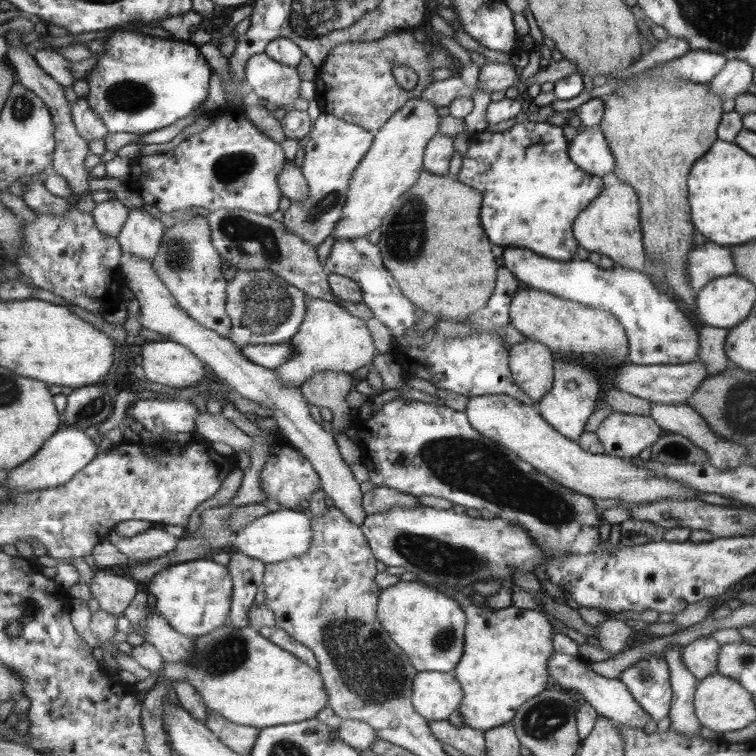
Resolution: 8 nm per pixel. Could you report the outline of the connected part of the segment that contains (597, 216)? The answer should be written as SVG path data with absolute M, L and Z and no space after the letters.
M611 177L601 196L592 202L577 217L574 224L574 237L581 242L582 248L588 252L604 254L617 265L626 269L644 271L648 267L648 258L642 243L640 230L640 205L636 190L629 183L619 182L618 178Z

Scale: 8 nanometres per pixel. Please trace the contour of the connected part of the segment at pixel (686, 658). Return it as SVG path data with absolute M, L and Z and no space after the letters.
M711 634L698 637L690 644L681 647L682 663L698 680L709 677L717 672L721 645Z

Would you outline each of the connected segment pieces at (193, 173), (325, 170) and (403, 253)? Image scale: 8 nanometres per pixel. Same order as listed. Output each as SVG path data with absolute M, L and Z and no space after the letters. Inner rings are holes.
M241 108L231 111L222 109L224 118L216 119L206 130L194 132L178 146L166 153L138 156L131 163L129 178L134 178L140 186L139 196L145 203L157 206L160 212L172 214L177 210L189 211L193 206L202 206L211 213L216 209L244 209L271 216L278 210L280 187L278 173L284 167L284 152L278 143L260 130L240 130L238 124L244 118Z
M321 112L304 144L302 174L307 180L308 197L296 201L286 210L283 224L295 235L313 246L322 244L333 232L349 196L350 180L366 153L372 148L374 135L364 127L345 122L337 115Z
M430 171L421 173L420 180L414 185L414 188L410 188L409 192L406 192L404 196L400 198L393 205L393 208L389 212L385 220L379 226L381 232L381 239L378 245L381 248L381 255L384 259L385 267L393 273L393 277L401 285L401 291L406 295L406 298L410 299L410 302L414 303L417 308L424 310L427 313L435 314L437 318L442 320L462 322L464 317L470 317L470 313L476 313L486 308L489 304L489 298L496 292L496 270L498 270L498 264L496 264L496 256L490 252L490 242L484 234L484 228L480 228L480 206L484 200L484 195L481 191L474 189L474 187L466 185L466 183L455 180L448 175L432 174Z

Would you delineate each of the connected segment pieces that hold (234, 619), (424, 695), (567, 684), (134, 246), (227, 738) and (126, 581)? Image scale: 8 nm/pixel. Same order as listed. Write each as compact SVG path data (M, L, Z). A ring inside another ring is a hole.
M230 550L229 570L233 577L231 625L248 627L248 610L254 603L256 590L263 584L265 564L242 552Z
M422 672L417 674L413 684L413 706L431 722L446 721L450 714L460 710L465 692L461 682L452 672Z
M554 653L549 662L550 671L553 672L552 685L565 690L576 690L582 694L583 702L589 702L599 716L612 719L616 723L628 725L634 728L644 728L651 716L638 704L632 692L622 680L611 679L592 671L586 661L579 656Z
M142 207L130 209L128 219L117 236L118 242L121 243L121 251L151 262L158 253L160 240L164 238L164 229L160 219L152 217Z
M210 708L203 722L225 746L242 755L249 755L252 752L261 734L258 727L236 724Z
M104 568L92 570L90 592L92 598L100 604L100 609L112 615L123 615L138 594L136 579L126 578L118 574L109 574Z

